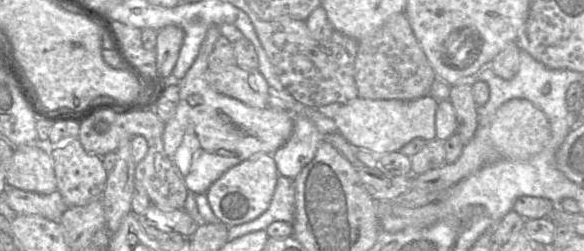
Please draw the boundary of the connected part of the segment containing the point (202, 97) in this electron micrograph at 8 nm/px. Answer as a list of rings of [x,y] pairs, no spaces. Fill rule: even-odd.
[[[211,25],[201,44],[196,60],[192,64],[183,79],[178,82],[179,102],[175,114],[165,122],[163,132],[163,147],[170,159],[175,172],[184,181],[188,190],[194,194],[206,193],[208,188],[228,169],[247,160],[255,154],[273,154],[279,147],[284,145],[293,132],[294,115],[289,111],[275,109],[271,107],[256,108],[215,91],[206,81],[206,72],[209,70],[208,58],[214,44],[221,35],[219,26]],[[181,146],[188,147],[192,152],[192,159],[187,173],[180,172],[177,152]],[[223,149],[225,155],[219,155],[216,150]]]

